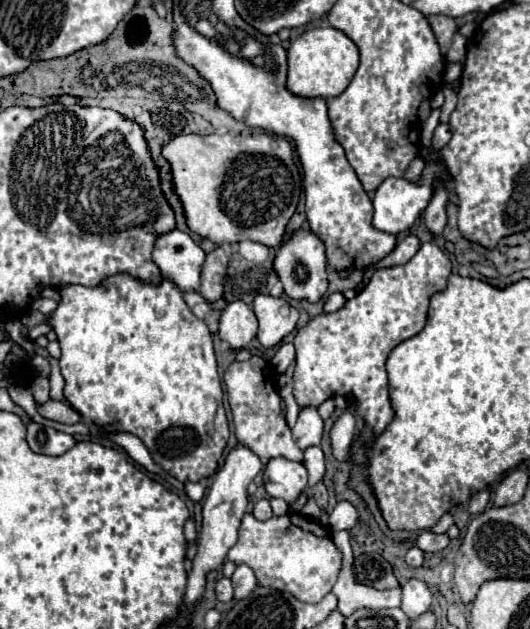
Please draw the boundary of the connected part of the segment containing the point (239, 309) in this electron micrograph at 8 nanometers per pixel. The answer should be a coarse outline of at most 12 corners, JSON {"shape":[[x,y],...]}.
{"shape":[[231,302],[219,320],[219,338],[231,350],[257,334],[251,306]]}

